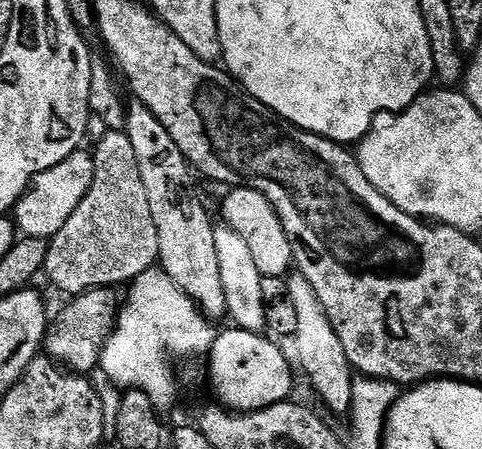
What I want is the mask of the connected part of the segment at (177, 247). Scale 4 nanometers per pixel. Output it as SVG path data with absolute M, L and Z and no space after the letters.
M135 101L127 104L126 134L134 145L134 157L138 157L138 173L142 173L142 185L146 185L146 197L150 201L150 214L158 229L159 270L165 271L200 307L201 313L213 321L227 316L226 289L222 287L222 269L218 269L218 249L214 249L216 227L196 192L192 180L193 168L184 158L182 149L174 145L174 137L166 133L162 121Z

